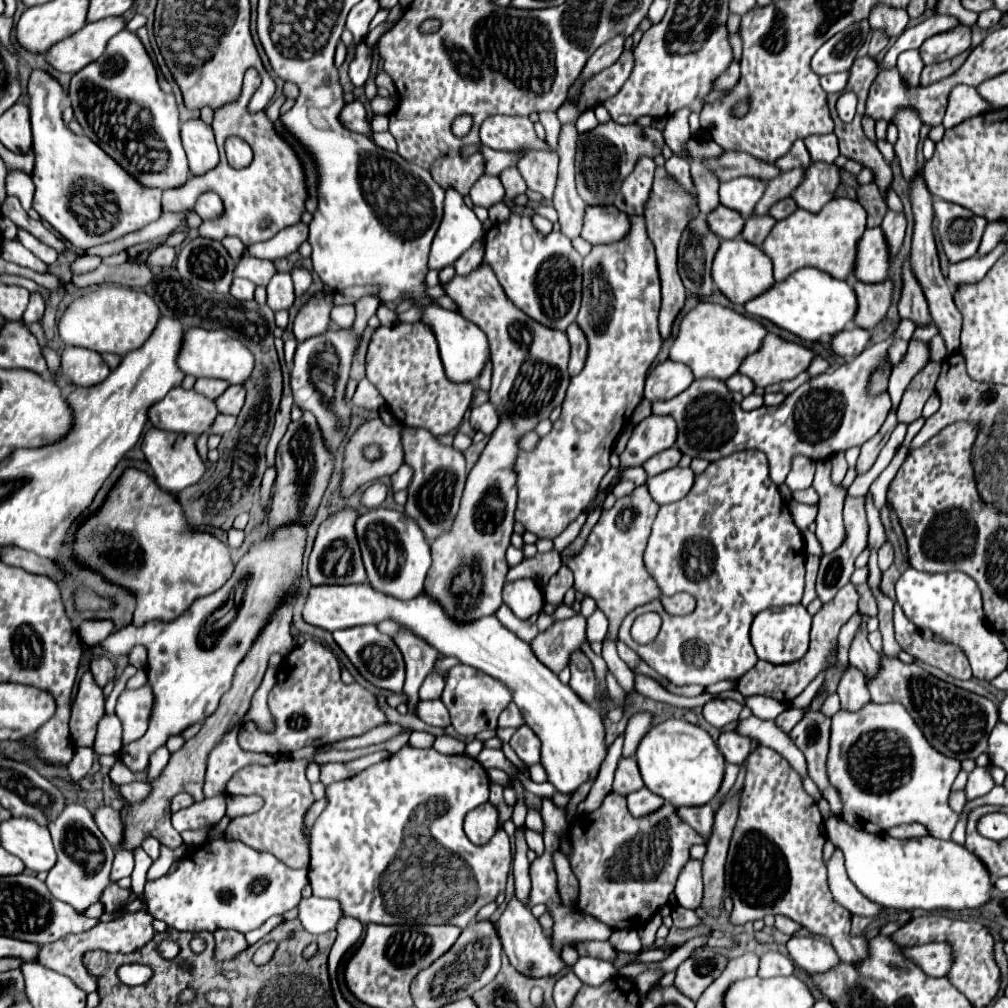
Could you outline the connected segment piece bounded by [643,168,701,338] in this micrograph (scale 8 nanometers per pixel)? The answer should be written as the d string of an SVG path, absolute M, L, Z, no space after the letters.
M657 168L651 196L645 204L643 216L645 216L645 224L647 224L647 234L655 246L655 252L657 252L657 266L659 266L659 278L661 278L661 298L663 298L661 312L659 312L659 332L663 338L667 338L671 332L671 324L673 324L675 316L679 314L679 310L685 304L685 286L683 286L679 272L677 272L677 246L679 246L681 234L689 226L689 222L693 218L701 216L701 212L699 212L695 194L683 190L681 184L675 182L675 178L665 168Z

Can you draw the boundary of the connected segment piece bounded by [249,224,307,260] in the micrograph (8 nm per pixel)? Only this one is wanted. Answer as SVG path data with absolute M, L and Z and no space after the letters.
M295 224L293 228L281 230L277 236L273 236L267 242L251 244L249 252L253 252L253 256L257 256L257 258L279 260L279 258L285 258L287 254L295 252L305 240L307 240L307 224Z

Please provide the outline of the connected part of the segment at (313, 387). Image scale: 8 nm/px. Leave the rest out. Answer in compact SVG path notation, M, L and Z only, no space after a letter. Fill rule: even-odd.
M363 296L355 306L357 306L355 324L351 328L347 328L347 330L337 330L337 332L327 330L325 334L317 336L317 338L309 338L309 340L301 342L297 346L295 366L291 370L291 390L293 390L295 404L301 410L307 410L307 412L311 412L317 418L317 422L321 426L321 432L325 436L325 442L331 448L331 452L335 452L343 444L345 428L347 428L349 414L351 414L351 408L345 402L343 392L345 392L345 384L349 380L349 370L351 370L351 362L353 362L357 336L363 334L363 330L367 328L367 320L377 312L379 300L377 300L377 296ZM327 376L329 378L333 376L333 380L335 380L331 394L325 394L319 388L319 382L327 380Z

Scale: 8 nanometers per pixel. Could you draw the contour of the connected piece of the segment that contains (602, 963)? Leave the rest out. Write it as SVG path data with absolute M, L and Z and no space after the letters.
M579 956L577 962L571 966L575 976L587 984L587 986L597 986L609 980L609 976L615 976L617 970L609 960L593 958L593 956Z

